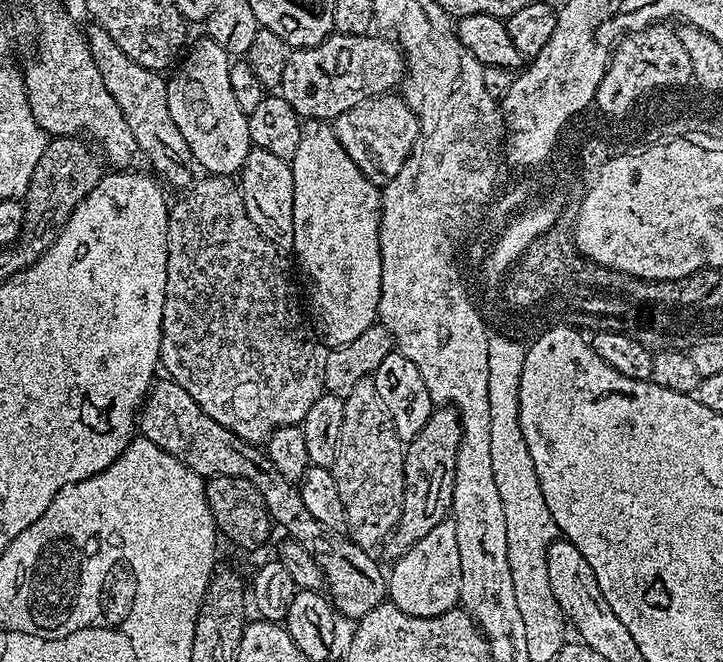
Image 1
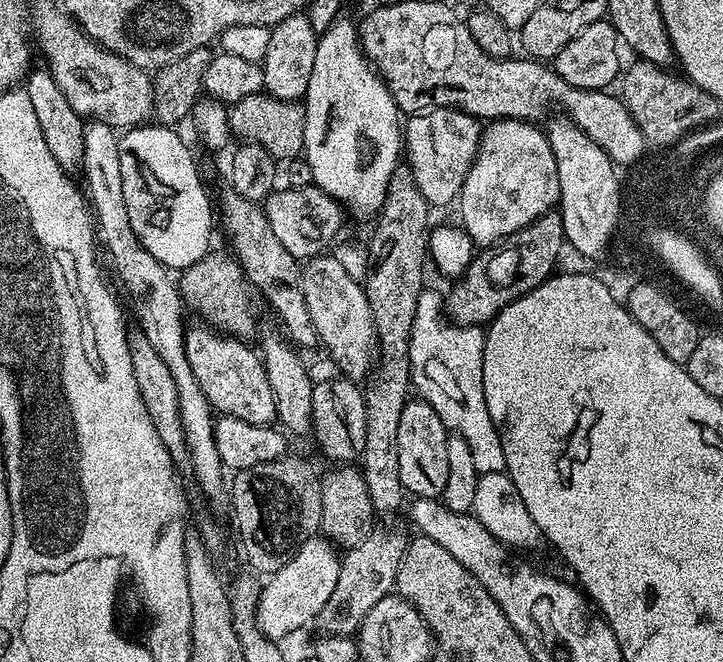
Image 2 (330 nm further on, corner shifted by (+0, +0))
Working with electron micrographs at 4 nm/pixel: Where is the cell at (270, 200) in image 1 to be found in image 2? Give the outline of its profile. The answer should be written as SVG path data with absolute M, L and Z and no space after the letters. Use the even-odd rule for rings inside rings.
M332 254L312 257L301 267L300 277L306 310L310 310L310 322L314 322L322 348L324 344L333 362L340 367L339 375L353 382L367 381L378 360L378 341L363 283L356 280Z

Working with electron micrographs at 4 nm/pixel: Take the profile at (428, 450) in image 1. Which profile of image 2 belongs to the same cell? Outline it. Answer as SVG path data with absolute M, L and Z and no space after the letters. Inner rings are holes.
M373 531L363 544L347 549L340 561L338 582L317 614L315 627L320 627L319 631L329 636L351 637L359 632L362 618L374 610L374 602L382 602L382 598L395 589L398 566L404 557L405 547L406 536L402 533Z

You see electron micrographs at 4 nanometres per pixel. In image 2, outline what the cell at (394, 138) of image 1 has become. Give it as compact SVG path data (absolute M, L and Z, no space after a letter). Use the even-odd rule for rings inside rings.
M434 108L407 117L402 128L402 148L407 164L412 167L414 182L418 182L418 190L422 190L422 198L430 206L448 204L451 200L453 203L459 197L462 182L466 182L466 174L480 149L481 131L481 121L458 108Z

